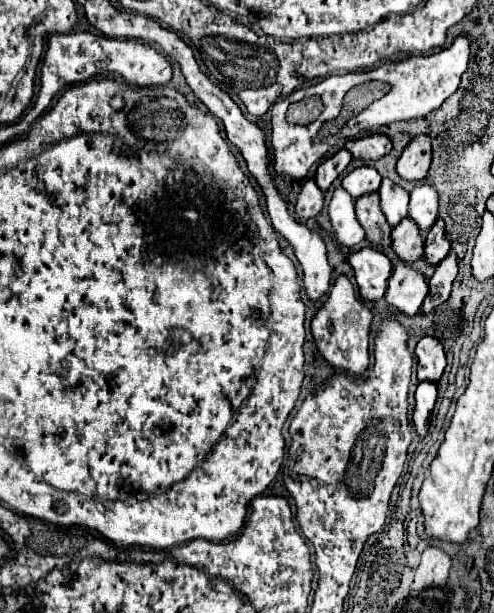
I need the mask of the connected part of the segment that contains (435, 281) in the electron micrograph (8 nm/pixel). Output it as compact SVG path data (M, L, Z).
M449 253L441 263L439 267L435 269L435 275L429 279L429 293L421 305L421 313L427 315L431 313L437 305L445 303L451 295L451 285L453 285L453 279L457 275L457 263L455 263L455 255Z

